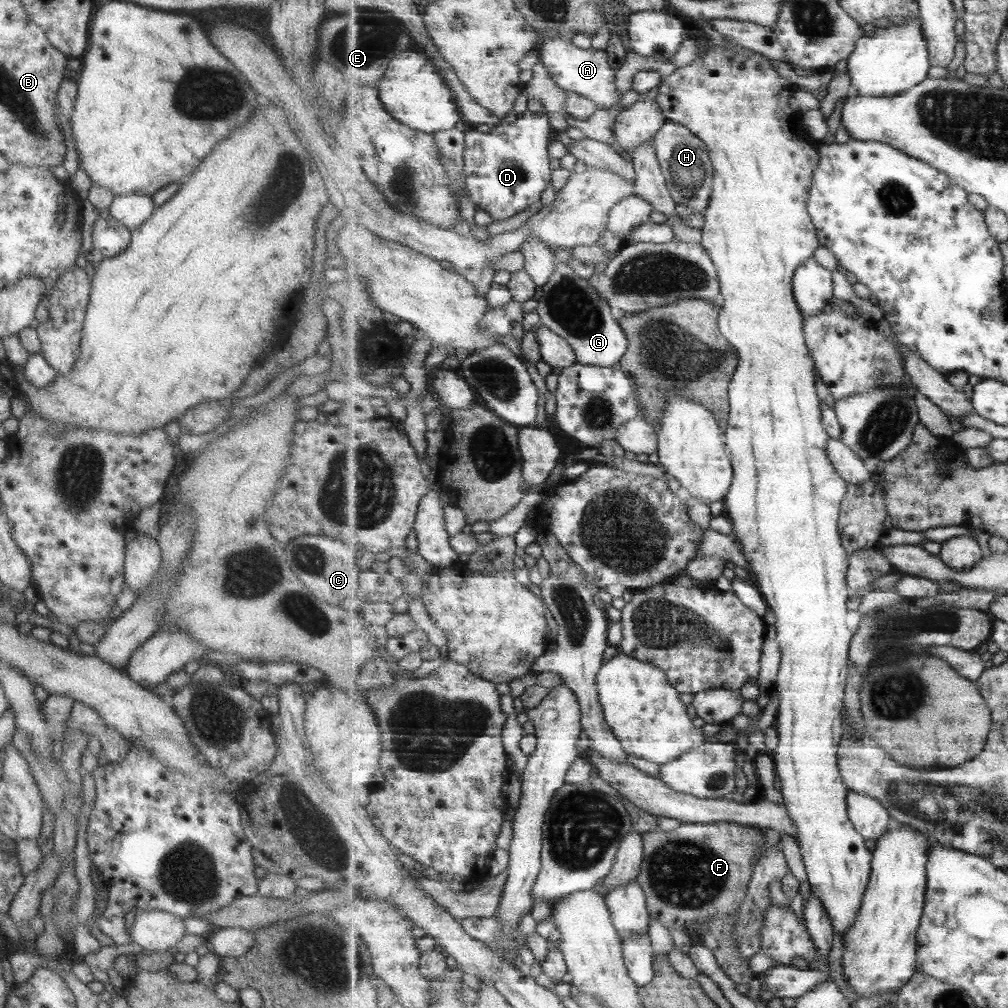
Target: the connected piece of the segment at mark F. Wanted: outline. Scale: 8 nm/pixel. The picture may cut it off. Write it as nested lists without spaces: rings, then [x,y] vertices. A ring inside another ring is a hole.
[[[731,821],[711,824],[682,823],[672,831],[656,829],[642,833],[644,863],[636,881],[646,892],[650,916],[667,929],[682,929],[692,943],[713,951],[719,967],[738,984],[758,977],[739,954],[733,938],[740,910],[747,898],[758,851],[766,833]],[[702,926],[708,926],[702,931]]]

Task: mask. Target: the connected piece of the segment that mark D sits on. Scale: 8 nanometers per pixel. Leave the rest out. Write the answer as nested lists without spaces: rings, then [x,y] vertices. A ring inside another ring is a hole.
[[[527,110],[514,124],[503,122],[488,134],[471,128],[466,133],[464,160],[466,192],[475,208],[485,210],[494,222],[509,220],[529,206],[541,202],[543,192],[551,184],[555,161],[550,153],[554,136],[549,114]]]

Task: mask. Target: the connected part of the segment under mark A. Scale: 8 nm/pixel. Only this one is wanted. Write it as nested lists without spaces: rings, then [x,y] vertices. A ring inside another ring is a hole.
[[[545,37],[538,46],[540,62],[562,89],[586,96],[589,100],[595,101],[599,109],[612,108],[621,102],[620,90],[616,83],[616,71],[609,64],[607,52],[592,48],[581,50],[573,46],[569,38]]]

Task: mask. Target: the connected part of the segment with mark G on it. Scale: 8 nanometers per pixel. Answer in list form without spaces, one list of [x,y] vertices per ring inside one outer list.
[[[559,263],[541,292],[534,319],[567,340],[575,349],[579,363],[602,367],[619,365],[628,349],[626,332],[614,317],[611,305],[591,286],[590,279],[581,279],[573,268]]]

